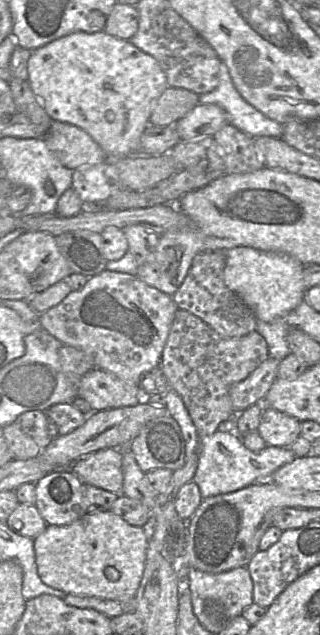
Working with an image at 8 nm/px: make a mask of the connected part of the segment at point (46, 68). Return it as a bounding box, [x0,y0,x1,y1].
[28,32,168,160]

